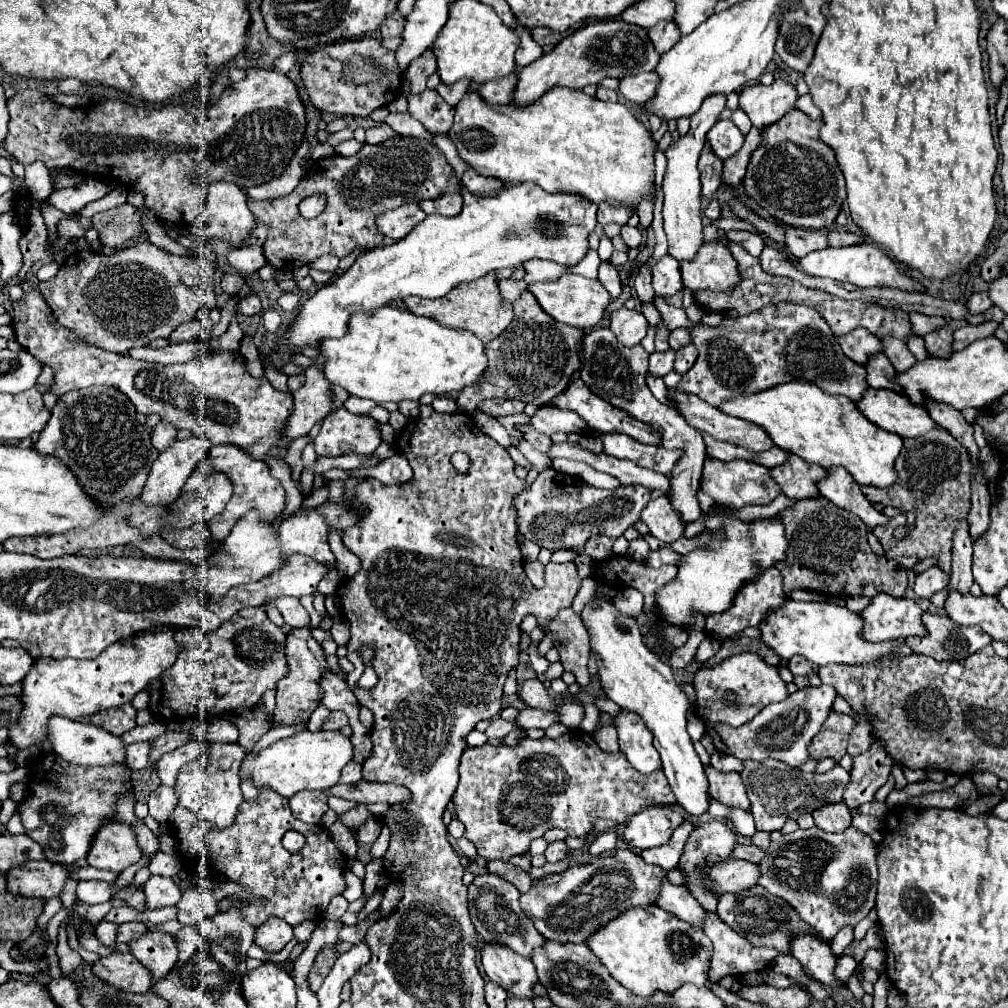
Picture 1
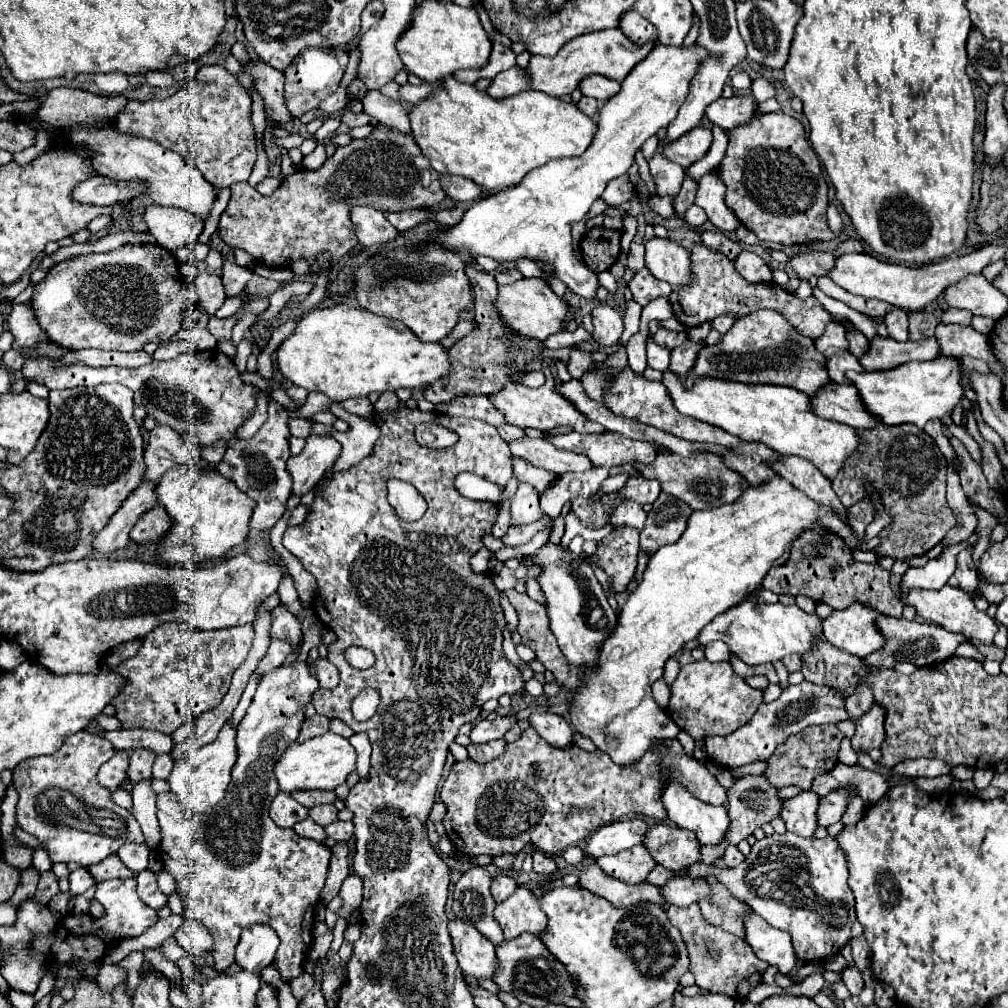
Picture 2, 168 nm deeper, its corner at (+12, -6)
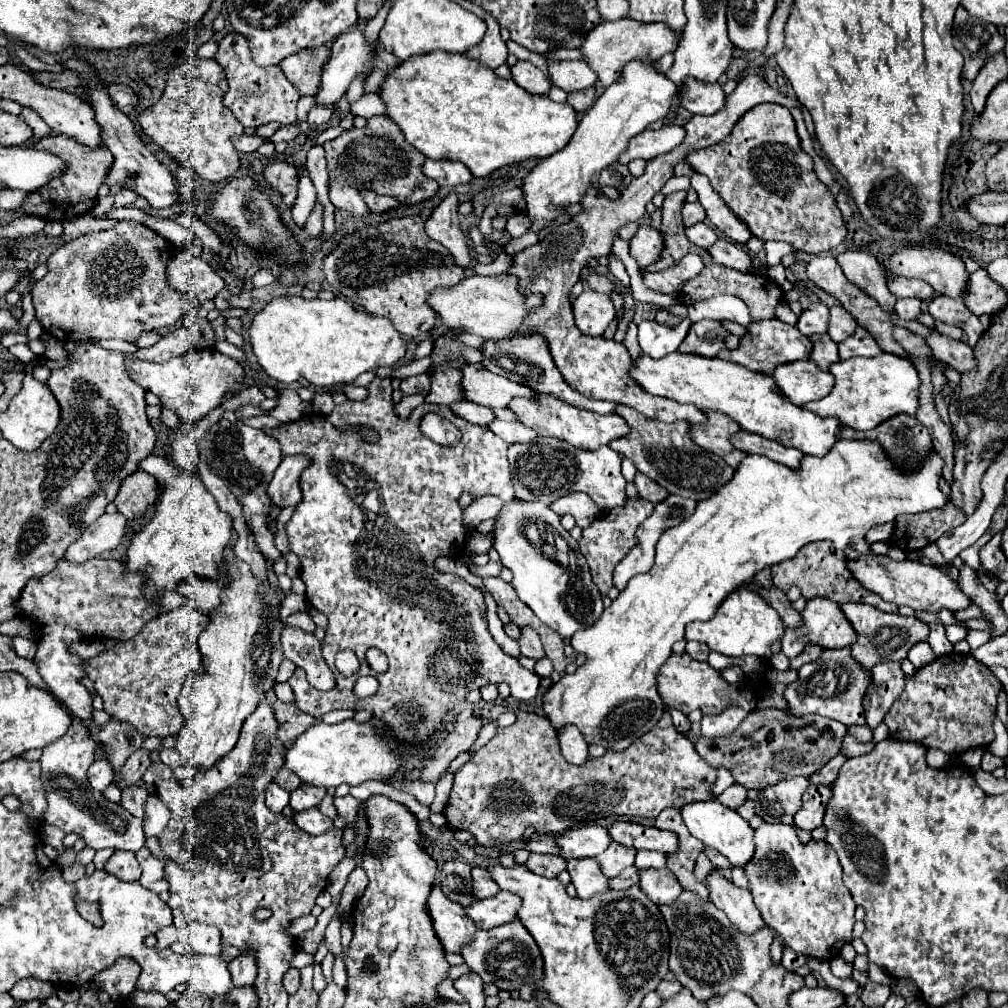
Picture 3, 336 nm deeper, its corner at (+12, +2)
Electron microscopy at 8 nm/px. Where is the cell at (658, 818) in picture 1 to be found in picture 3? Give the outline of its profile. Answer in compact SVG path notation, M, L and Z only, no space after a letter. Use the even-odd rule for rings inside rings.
M583 825L579 829L565 831L555 839L561 847L561 857L583 859L583 857L597 857L611 845L611 835L603 825Z

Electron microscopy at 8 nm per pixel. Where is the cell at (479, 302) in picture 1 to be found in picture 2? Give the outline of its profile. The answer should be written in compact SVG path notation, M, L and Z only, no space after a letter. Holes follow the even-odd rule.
M403 245L399 249L379 249L375 255L371 255L363 265L359 265L353 273L351 273L351 281L353 281L353 291L355 291L355 299L357 303L365 309L365 311L371 311L375 315L381 315L381 317L389 317L389 319L397 319L401 323L405 323L421 341L441 341L443 337L447 337L447 333L455 327L455 323L459 321L459 313L471 303L471 283L465 275L465 265L463 265L463 259L459 253L449 253L447 249L429 249L429 253L405 253L405 249L409 249L409 245Z

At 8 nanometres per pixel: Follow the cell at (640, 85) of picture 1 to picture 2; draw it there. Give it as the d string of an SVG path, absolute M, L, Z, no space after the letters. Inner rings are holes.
M589 75L579 85L579 91L585 97L593 97L593 99L597 99L601 103L611 99L619 89L621 89L621 85L617 81L609 81L607 77L601 77L601 75Z

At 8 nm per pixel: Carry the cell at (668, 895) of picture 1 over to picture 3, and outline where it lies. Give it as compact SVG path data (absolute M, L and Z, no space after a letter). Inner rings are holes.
M569 859L567 871L571 875L571 881L577 889L577 895L581 899L589 899L597 893L609 891L609 877L601 871L599 863L595 859Z

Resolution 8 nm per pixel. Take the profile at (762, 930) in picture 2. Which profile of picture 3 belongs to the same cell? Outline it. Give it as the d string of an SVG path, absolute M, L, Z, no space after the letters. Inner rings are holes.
M717 869L709 873L707 883L709 883L711 901L721 911L727 913L727 917L733 921L733 925L737 927L737 931L741 935L751 937L765 927L765 921L763 921L761 913L757 911L757 907L753 903L753 895L749 893L749 889L735 887Z

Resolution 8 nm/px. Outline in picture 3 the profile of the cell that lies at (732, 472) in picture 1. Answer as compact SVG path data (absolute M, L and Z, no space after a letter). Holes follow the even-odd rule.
M625 405L617 407L617 415L621 415L629 423L631 433L629 433L629 437L621 437L621 439L613 441L611 449L617 451L619 455L631 459L635 463L637 471L641 471L649 479L657 481L669 493L675 493L675 495L681 495L681 497L687 497L693 501L703 501L703 499L709 499L711 495L715 495L717 489L721 489L723 485L727 485L731 481L735 469L729 467L715 453L701 449L691 439L687 421L677 421L677 423L653 421Z

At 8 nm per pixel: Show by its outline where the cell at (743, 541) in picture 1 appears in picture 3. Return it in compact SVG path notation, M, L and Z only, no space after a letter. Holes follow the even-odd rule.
M839 439L833 449L823 457L823 459L817 459L817 457L803 457L801 461L801 471L799 473L793 473L793 469L781 465L781 463L775 463L771 461L769 457L763 457L763 455L747 455L745 461L741 461L741 465L735 469L735 475L733 479L729 481L729 485L725 485L725 489L719 489L713 497L697 503L697 509L691 517L687 517L681 525L673 527L673 529L667 529L665 535L661 535L659 543L657 543L657 555L655 555L655 563L651 567L651 571L643 573L643 575L637 575L629 581L627 589L619 593L619 597L611 603L611 607L605 609L605 613L601 615L601 619L597 621L597 625L591 625L589 629L583 629L583 631L577 631L573 637L571 637L571 647L575 649L575 653L579 655L585 655L585 663L581 663L577 667L575 673L571 675L563 675L559 683L551 685L551 689L545 693L543 697L543 709L551 721L551 725L557 729L559 725L575 725L587 743L597 743L597 745L603 745L607 749L613 749L613 751L623 751L627 749L637 737L645 735L647 731L651 731L655 727L655 723L661 719L663 715L663 701L657 693L657 675L661 671L661 667L665 665L665 661L669 659L671 655L671 647L673 643L685 639L685 625L689 621L707 621L711 617L717 615L717 609L721 607L721 603L735 591L739 589L741 585L747 585L755 573L759 573L761 569L777 563L777 561L787 561L791 559L803 545L811 543L811 541L819 541L819 539L827 539L827 541L833 541L833 545L839 549L839 551L845 551L845 549L853 549L855 553L859 555L876 556L872 551L871 546L865 540L865 529L871 529L879 523L887 523L887 521L893 521L899 513L921 513L921 511L929 511L929 509L941 509L945 503L947 503L947 497L939 491L937 483L939 483L939 475L941 475L941 469L943 469L943 461L939 459L939 455L933 455L929 459L925 459L923 467L917 469L915 473L907 475L907 473L901 473L887 457L885 457L885 451L875 443L875 441L845 441L845 439Z

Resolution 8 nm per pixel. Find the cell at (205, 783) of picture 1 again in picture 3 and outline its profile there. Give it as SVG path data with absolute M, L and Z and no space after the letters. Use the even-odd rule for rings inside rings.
M231 545L225 549L225 559L241 571L241 577L231 581L229 589L225 589L221 609L209 617L211 623L205 633L201 633L199 647L207 673L201 677L187 677L179 697L185 725L179 731L175 749L197 771L215 767L215 763L237 745L245 717L253 713L257 701L261 701L261 693L273 687L279 663L283 661L279 643L283 629L279 621L279 603L283 595L277 595L267 587L265 595L257 597L257 581L253 579L249 565L235 559Z

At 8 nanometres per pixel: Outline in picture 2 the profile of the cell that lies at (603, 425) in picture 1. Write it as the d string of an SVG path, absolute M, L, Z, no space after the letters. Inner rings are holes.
M545 358L542 364L541 371L546 376L546 382L543 387L537 387L537 389L531 389L531 387L525 387L525 385L517 385L517 383L507 383L499 393L491 393L489 395L489 401L503 413L505 421L509 425L517 425L521 429L525 427L535 427L539 431L549 431L549 429L555 429L555 427L561 427L561 425L567 425L579 433L601 433L601 425L595 425L593 421L585 419L565 397L561 397L557 391L555 391L555 377L553 377L553 371L551 366L553 365L553 359Z

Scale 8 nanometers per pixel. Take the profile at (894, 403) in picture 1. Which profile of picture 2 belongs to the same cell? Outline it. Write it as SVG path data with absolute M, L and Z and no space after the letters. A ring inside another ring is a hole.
M829 383L821 387L813 397L811 397L811 411L823 419L839 421L855 429L871 429L873 425L881 423L877 417L867 413L863 407L857 389L853 385L839 385L839 383Z

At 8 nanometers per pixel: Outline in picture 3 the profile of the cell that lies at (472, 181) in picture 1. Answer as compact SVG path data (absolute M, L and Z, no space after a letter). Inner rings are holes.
M427 159L423 165L423 173L429 179L435 179L441 187L461 187L461 185L469 185L473 179L469 169L465 169L465 165L455 161Z

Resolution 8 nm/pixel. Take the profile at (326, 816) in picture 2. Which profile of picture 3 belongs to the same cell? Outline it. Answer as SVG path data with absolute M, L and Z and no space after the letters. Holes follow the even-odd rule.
M301 785L301 789L291 793L289 805L295 811L305 811L305 809L317 807L325 795L327 795L327 789L321 789L321 787L315 787L315 785Z

